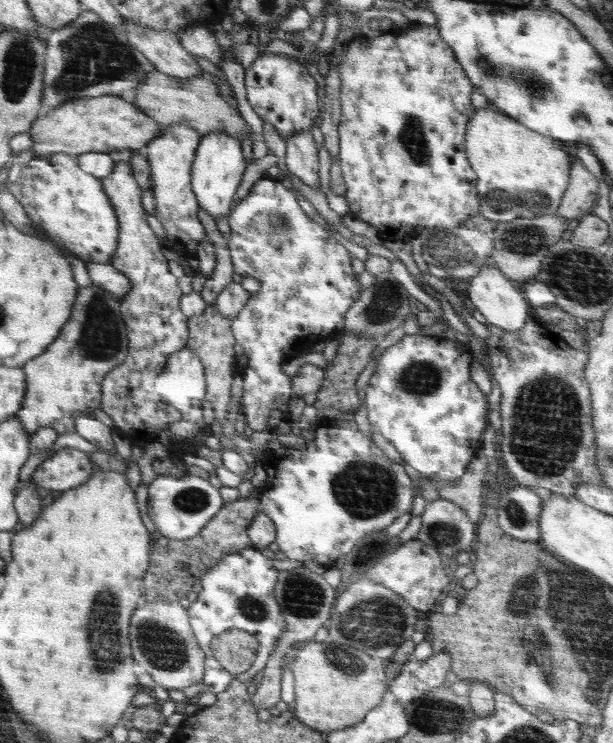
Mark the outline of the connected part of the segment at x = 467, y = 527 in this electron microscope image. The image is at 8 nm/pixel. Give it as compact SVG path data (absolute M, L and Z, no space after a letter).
M441 498L428 503L420 520L421 528L416 538L435 547L447 558L452 559L459 552L473 551L477 524L450 500Z

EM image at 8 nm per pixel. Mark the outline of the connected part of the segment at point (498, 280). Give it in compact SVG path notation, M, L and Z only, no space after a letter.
M496 266L482 267L479 274L468 284L468 298L486 318L487 322L508 332L520 330L527 322L528 304L522 294L506 280L506 276Z

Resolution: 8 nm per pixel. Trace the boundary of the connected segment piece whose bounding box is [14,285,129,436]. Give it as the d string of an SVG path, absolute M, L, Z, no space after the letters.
M97 285L78 288L70 320L61 328L60 336L40 357L23 366L28 392L20 412L14 416L30 436L46 427L57 430L59 435L73 433L74 413L94 416L94 410L100 406L102 378L124 362L129 350L126 327L119 299Z

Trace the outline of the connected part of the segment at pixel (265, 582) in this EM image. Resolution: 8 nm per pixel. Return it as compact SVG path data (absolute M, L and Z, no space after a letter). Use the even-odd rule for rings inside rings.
M248 547L239 550L217 561L201 578L202 591L198 593L196 601L190 605L189 618L192 621L193 633L206 653L206 672L202 683L206 690L218 695L223 693L235 680L244 683L254 683L252 676L264 670L268 659L275 649L280 635L286 630L286 621L282 616L280 605L274 594L274 587L278 572L272 566L270 558L262 556L258 548ZM232 628L252 633L259 642L259 650L255 661L246 672L233 675L221 668L218 659L213 655L211 642L215 636Z

